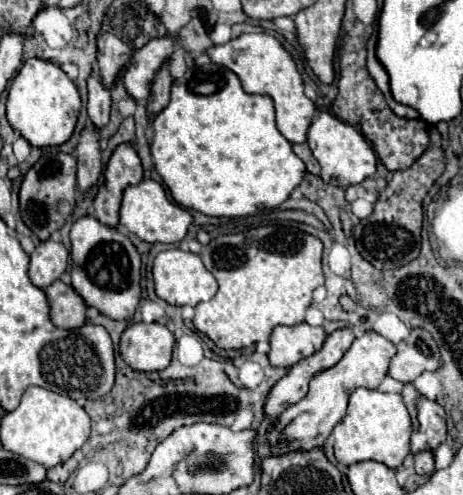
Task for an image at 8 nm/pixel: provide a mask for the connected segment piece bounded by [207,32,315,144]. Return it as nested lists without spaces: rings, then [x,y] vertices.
[[[265,32],[241,34],[223,46],[209,48],[207,54],[215,64],[233,70],[247,94],[269,94],[273,98],[277,110],[277,128],[291,144],[307,140],[307,130],[315,116],[315,104],[303,94],[303,78],[293,56],[281,46],[275,36]]]

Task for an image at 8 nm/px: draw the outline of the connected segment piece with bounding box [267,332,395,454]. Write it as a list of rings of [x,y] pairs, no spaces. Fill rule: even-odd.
[[[365,332],[363,336],[355,338],[351,348],[345,352],[345,356],[331,368],[323,370],[319,376],[315,376],[309,384],[309,392],[303,400],[289,406],[275,428],[267,434],[269,444],[273,446],[273,454],[277,452],[293,452],[293,450],[311,450],[315,446],[323,446],[329,434],[333,432],[335,424],[345,416],[347,412],[347,400],[351,392],[359,386],[363,388],[377,388],[381,380],[387,376],[387,368],[391,358],[395,356],[395,344],[391,344],[387,338],[383,338],[377,332]],[[289,442],[289,446],[281,444]]]

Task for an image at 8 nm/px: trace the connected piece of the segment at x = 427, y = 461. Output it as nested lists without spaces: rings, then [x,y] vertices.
[[[423,450],[423,452],[415,454],[415,470],[417,470],[417,474],[433,474],[435,466],[433,466],[431,450]]]

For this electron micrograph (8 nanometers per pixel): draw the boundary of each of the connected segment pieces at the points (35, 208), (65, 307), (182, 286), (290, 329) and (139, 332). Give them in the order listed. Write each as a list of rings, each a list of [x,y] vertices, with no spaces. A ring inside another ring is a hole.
[[[45,148],[39,162],[25,174],[19,202],[23,222],[37,234],[39,240],[47,240],[51,232],[59,230],[75,208],[75,190],[77,190],[77,162],[71,154],[63,154],[55,148]]]
[[[55,280],[51,286],[45,288],[45,294],[51,304],[51,322],[57,328],[75,330],[87,322],[85,318],[87,306],[83,298],[73,290],[73,286],[67,286],[61,280]]]
[[[171,248],[163,250],[155,256],[153,262],[153,280],[155,280],[155,292],[161,300],[175,304],[175,306],[197,306],[203,300],[211,300],[217,292],[217,282],[213,274],[203,266],[203,260],[199,254],[193,254],[189,250]]]
[[[301,322],[297,326],[275,326],[271,332],[271,366],[291,368],[299,360],[321,350],[327,334],[321,326],[309,326]]]
[[[159,322],[129,324],[119,344],[123,360],[139,372],[155,372],[167,368],[171,362],[173,346],[173,334]]]

